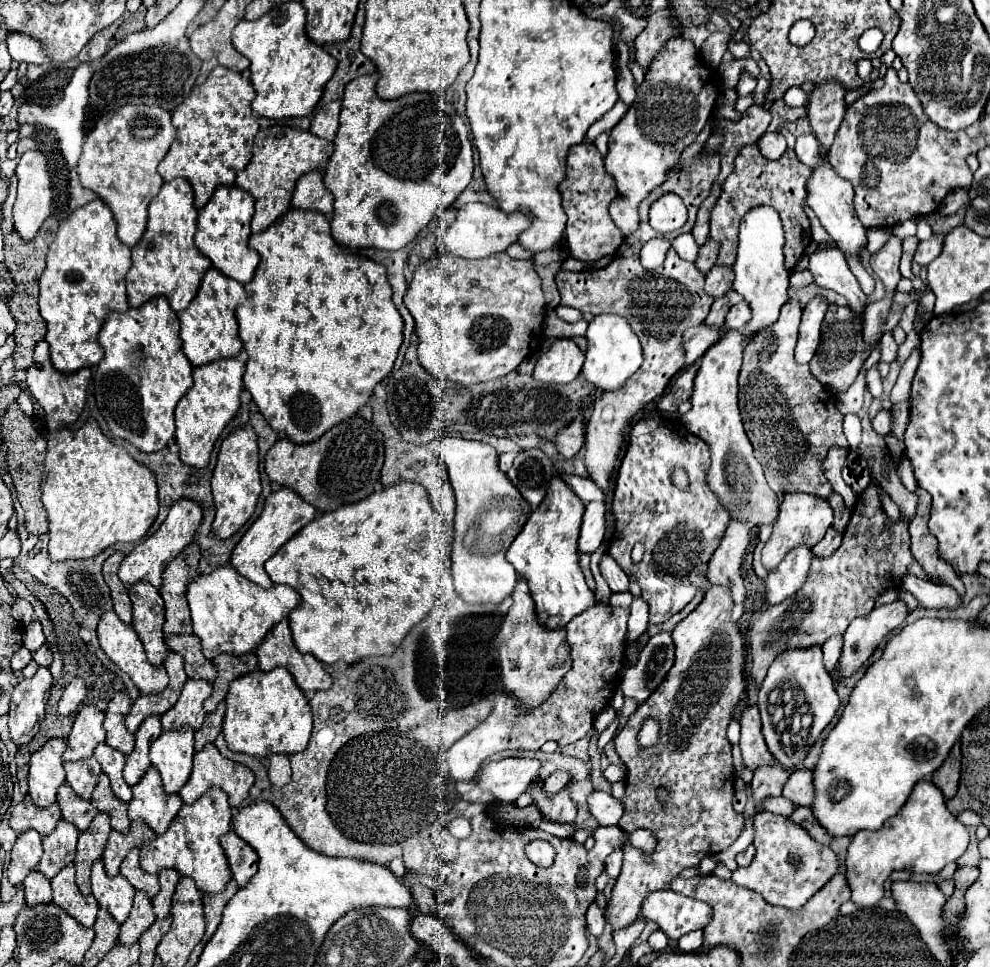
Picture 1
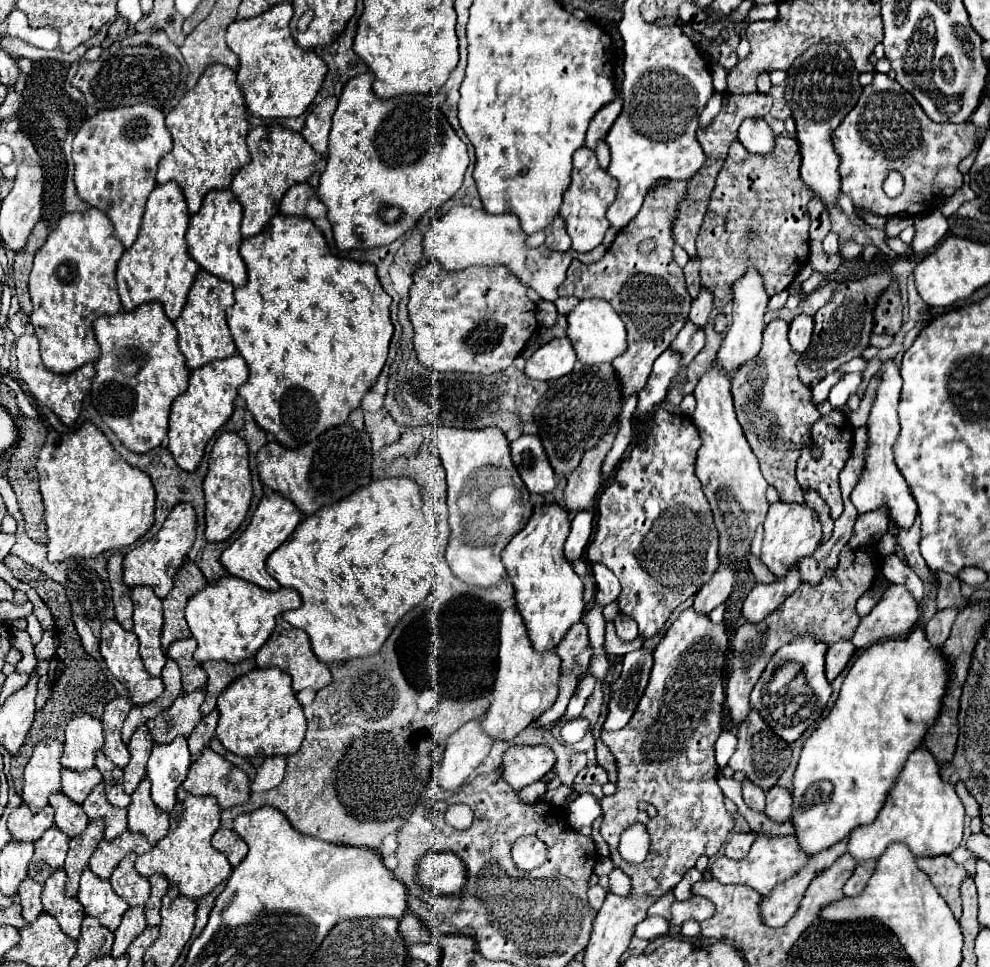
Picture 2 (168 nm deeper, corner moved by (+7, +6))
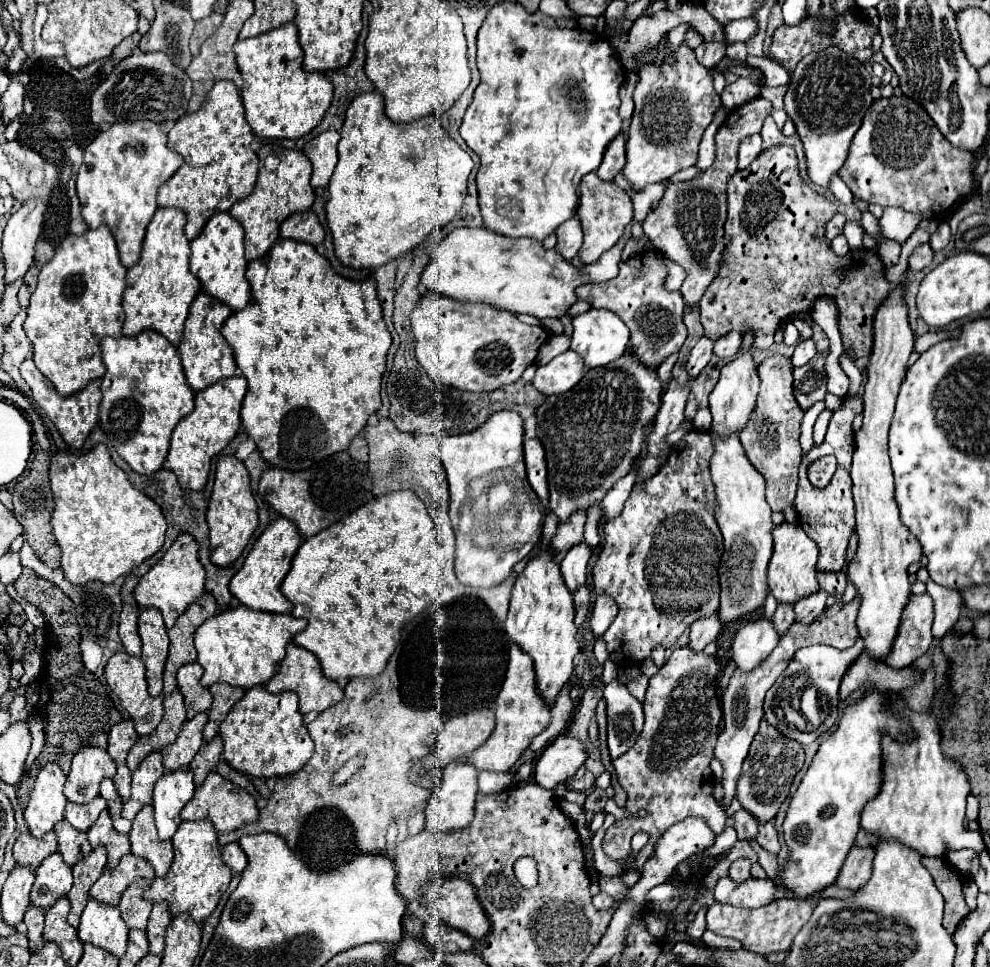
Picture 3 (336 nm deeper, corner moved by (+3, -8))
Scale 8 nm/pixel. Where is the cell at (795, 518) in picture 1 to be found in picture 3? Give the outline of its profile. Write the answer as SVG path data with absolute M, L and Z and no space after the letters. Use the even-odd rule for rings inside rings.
M781 523L773 529L775 551L769 563L769 587L777 603L793 605L803 597L809 597L819 591L817 583L817 543L795 523Z

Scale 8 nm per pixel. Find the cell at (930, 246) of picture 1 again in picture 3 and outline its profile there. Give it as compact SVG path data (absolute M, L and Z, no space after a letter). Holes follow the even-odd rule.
M941 223L941 225L937 227L937 231L931 235L929 245L933 247L933 251L941 251L941 249L945 249L945 247L949 245L949 241L951 241L951 229L949 229L949 223Z

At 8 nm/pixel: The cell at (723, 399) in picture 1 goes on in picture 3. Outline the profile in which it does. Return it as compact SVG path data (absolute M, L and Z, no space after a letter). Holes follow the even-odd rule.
M731 435L731 439L713 439L715 443L715 455L711 459L711 479L715 483L715 493L717 493L717 509L715 509L715 519L719 523L719 529L723 533L723 543L725 543L725 553L721 557L719 565L719 585L721 585L721 603L717 609L719 621L729 623L735 619L743 619L749 613L757 611L763 607L765 597L769 593L767 585L767 565L773 555L773 521L771 521L771 509L765 501L765 479L755 471L755 467L749 465L747 455L743 451L743 445L737 439L739 435Z

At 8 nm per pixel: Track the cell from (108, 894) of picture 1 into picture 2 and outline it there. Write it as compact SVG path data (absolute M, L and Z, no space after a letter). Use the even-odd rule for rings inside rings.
M89 867L81 875L77 899L83 905L85 915L97 917L101 925L105 925L111 931L119 927L123 913L129 909L127 901L123 897L117 897L117 893L113 891L109 879L95 877L95 873Z

